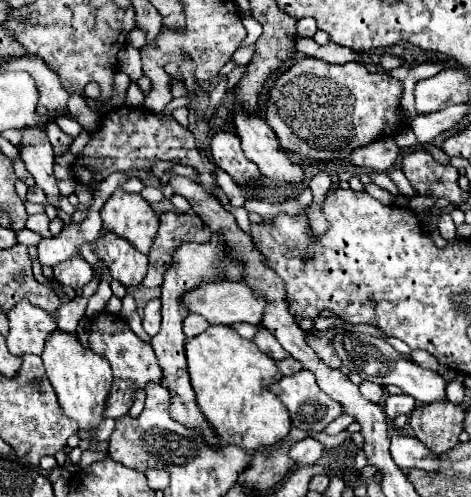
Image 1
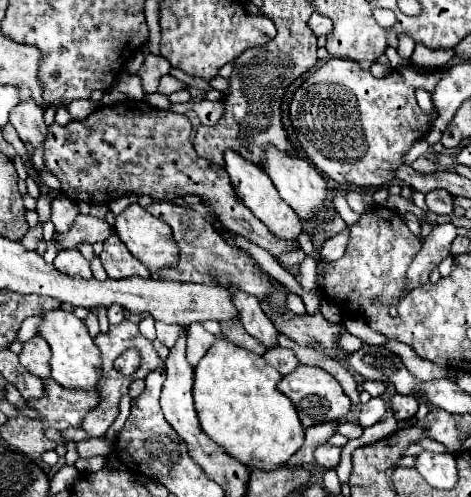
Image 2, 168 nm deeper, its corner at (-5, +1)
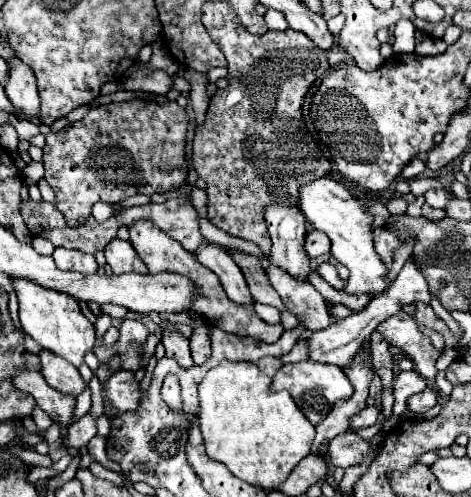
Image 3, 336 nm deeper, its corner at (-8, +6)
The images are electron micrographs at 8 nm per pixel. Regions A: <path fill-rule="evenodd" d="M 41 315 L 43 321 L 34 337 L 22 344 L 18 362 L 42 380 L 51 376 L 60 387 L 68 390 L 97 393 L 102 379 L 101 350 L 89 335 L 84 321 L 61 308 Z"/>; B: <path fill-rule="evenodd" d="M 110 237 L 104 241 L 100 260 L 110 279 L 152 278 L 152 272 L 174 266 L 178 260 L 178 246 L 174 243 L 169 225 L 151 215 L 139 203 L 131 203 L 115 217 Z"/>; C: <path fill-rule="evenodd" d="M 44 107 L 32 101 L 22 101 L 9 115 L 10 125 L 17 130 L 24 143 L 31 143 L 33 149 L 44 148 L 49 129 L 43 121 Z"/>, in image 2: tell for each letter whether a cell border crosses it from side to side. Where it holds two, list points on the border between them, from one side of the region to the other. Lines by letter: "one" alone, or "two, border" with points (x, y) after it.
A: two, border (37, 332), (43, 337), (51, 351), (48, 360), (50, 375)
B: two, border (112, 232), (118, 236), (126, 248), (151, 272)
C: one

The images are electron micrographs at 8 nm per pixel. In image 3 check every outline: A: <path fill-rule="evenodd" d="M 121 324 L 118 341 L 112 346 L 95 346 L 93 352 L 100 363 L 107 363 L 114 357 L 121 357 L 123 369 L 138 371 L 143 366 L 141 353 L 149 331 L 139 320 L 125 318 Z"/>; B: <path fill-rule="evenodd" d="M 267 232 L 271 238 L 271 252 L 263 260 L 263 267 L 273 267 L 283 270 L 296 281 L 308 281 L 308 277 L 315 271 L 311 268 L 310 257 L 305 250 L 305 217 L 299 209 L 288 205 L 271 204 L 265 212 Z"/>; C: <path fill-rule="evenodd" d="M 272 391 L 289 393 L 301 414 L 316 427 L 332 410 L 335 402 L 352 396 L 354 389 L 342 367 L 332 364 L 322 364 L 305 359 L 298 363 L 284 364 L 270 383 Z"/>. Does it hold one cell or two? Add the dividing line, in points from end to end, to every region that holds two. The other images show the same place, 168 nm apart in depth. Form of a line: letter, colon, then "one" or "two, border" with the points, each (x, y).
A: one
B: one
C: one

